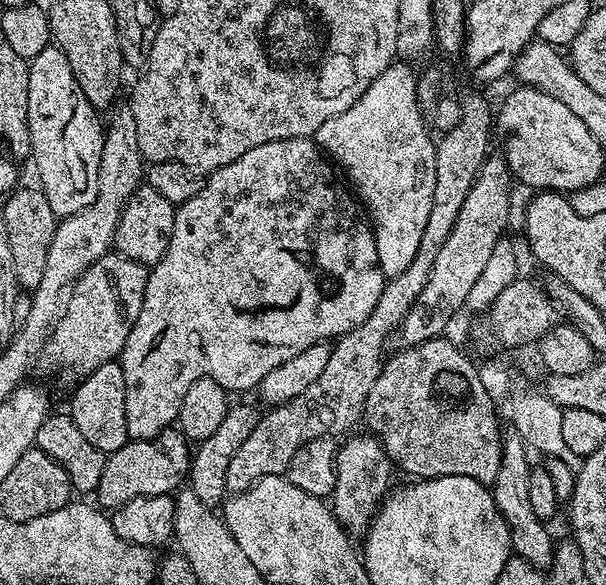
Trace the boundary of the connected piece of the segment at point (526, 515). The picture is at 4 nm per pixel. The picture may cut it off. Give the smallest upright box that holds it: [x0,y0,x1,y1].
[490,432,554,567]

